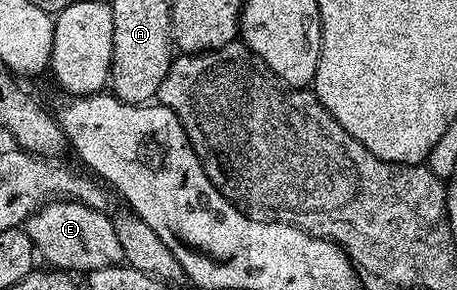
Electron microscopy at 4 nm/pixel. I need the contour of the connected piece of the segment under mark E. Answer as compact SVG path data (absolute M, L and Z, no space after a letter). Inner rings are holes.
M51 200L49 203L42 204L26 220L24 229L29 239L33 241L35 252L41 258L43 256L49 262L47 264L57 270L89 273L98 268L117 266L123 260L113 220L105 212L94 210L74 200Z

